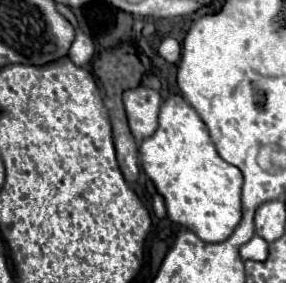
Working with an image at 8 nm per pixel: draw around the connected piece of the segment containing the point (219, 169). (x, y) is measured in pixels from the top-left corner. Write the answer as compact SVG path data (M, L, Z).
M170 95L162 103L156 133L146 137L140 143L140 163L148 179L154 183L156 193L164 197L168 217L174 223L194 231L202 241L208 241L208 243L220 243L232 235L232 231L236 229L236 225L242 219L242 201L240 201L242 173L234 165L228 165L218 155L214 143L210 141L204 121L182 95Z

